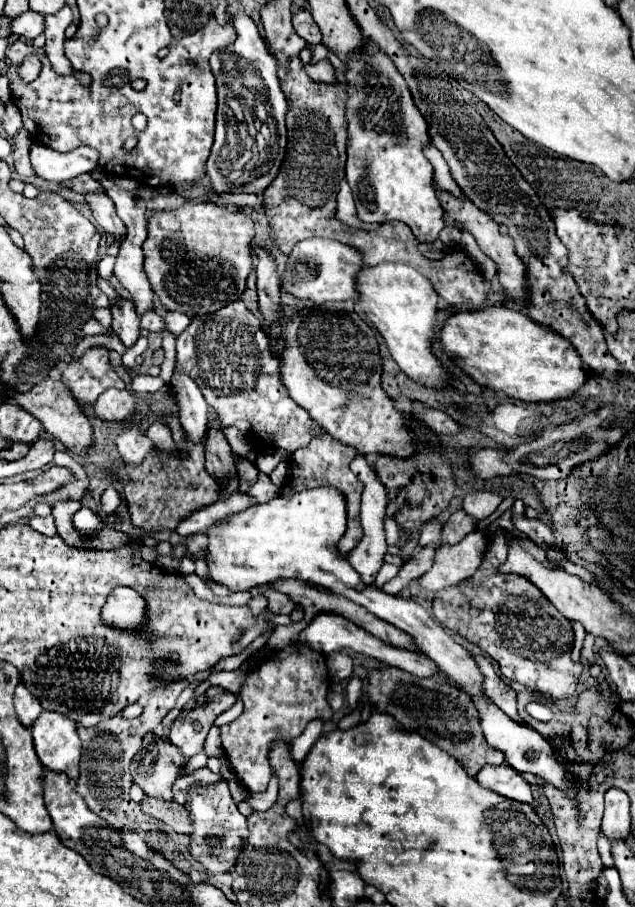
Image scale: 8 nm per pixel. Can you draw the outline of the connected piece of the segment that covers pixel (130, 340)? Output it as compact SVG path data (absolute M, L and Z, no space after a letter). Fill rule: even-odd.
M129 299L119 301L111 307L113 313L113 331L121 337L121 341L127 347L133 347L139 339L139 315L135 313L135 307Z

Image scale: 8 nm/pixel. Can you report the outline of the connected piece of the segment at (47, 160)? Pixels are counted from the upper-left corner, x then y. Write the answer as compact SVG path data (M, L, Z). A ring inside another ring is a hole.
M39 143L31 145L31 167L33 171L47 181L63 183L81 173L89 173L97 169L97 151L91 147L77 147L75 151L61 153L51 151L51 147L43 147Z

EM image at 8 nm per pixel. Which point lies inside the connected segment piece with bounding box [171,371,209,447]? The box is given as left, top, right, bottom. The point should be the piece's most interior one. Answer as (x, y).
(193, 411)

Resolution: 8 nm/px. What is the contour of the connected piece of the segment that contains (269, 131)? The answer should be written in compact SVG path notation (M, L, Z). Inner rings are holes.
M229 1L227 13L237 29L237 41L209 59L217 79L217 123L215 143L207 159L211 189L221 193L263 193L279 173L287 147L287 99L277 77L277 59L269 53L253 19L237 1ZM245 59L245 61L237 61Z

